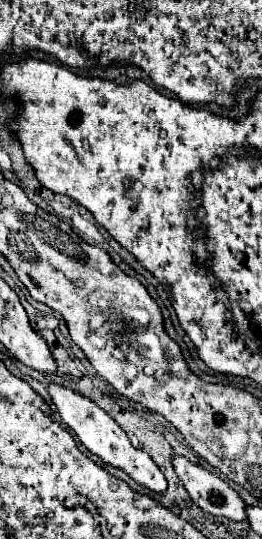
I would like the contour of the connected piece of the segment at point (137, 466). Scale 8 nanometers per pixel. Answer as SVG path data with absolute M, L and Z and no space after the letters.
M55 382L47 384L47 390L49 390L49 396L53 398L63 422L77 434L79 442L91 450L95 456L99 456L105 464L111 464L115 468L121 468L123 472L127 472L137 484L153 490L153 492L165 492L167 488L167 480L163 476L163 472L159 470L159 466L151 460L151 456L143 450L137 450L131 446L127 434L121 430L121 426L105 412L101 410L91 398L75 392L75 390L69 390L65 386L59 386Z

